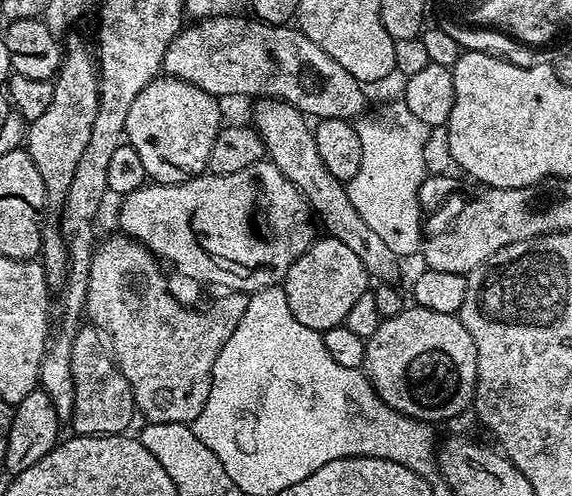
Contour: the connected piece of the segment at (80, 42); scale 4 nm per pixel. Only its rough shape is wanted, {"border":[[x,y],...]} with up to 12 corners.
{"border":[[65,38],[52,104],[29,122],[46,199],[60,207],[98,110],[98,66]]}

